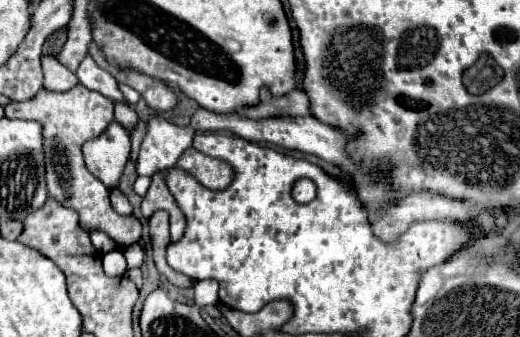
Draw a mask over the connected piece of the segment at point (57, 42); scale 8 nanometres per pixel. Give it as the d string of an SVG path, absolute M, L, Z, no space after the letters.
M66 25L66 27L62 27L62 29L60 29L60 33L58 33L56 37L50 37L52 51L50 51L48 55L50 55L50 57L58 57L58 53L62 51L62 47L64 47L64 43L66 43L66 39L68 39L68 25Z

